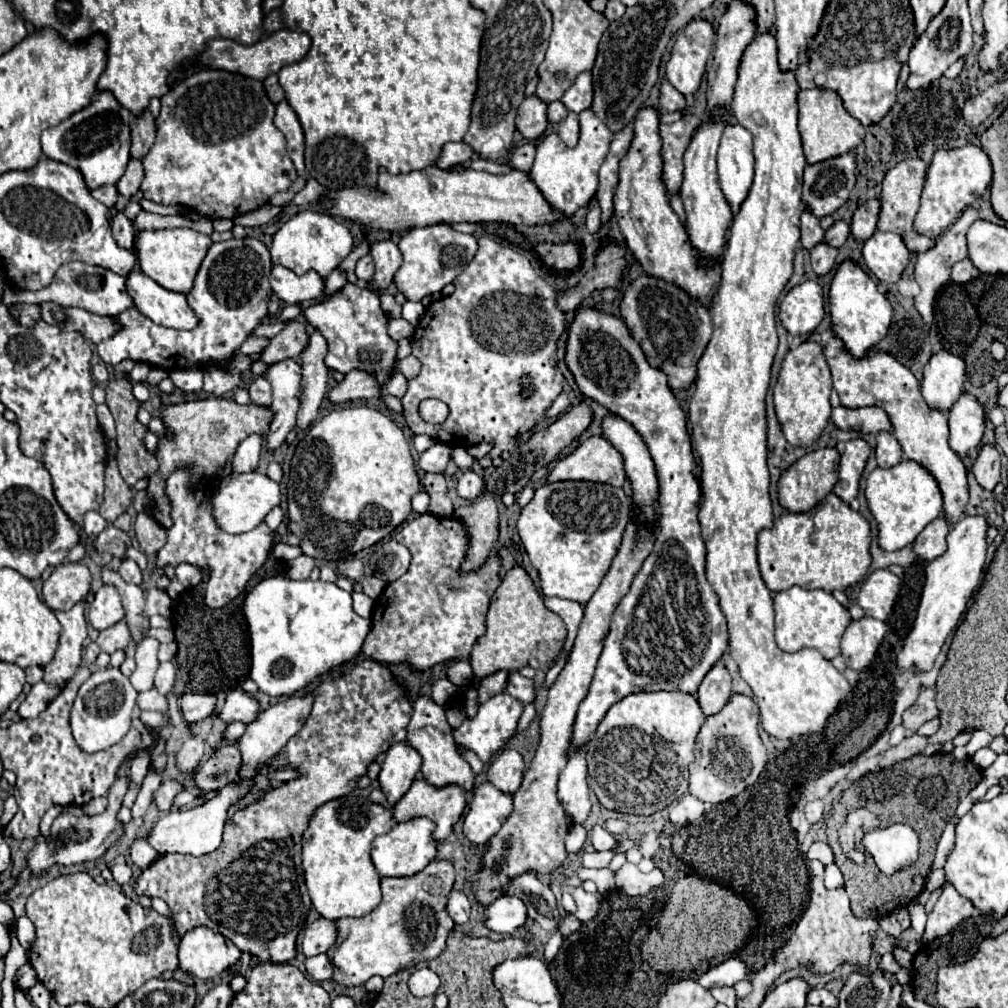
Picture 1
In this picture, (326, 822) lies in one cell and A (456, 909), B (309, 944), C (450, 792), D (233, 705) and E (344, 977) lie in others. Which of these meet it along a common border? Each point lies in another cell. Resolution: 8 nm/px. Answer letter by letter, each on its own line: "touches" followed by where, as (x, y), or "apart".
A: apart
B: touches (328, 919)
C: touches (391, 815)
D: apart
E: touches (372, 909)

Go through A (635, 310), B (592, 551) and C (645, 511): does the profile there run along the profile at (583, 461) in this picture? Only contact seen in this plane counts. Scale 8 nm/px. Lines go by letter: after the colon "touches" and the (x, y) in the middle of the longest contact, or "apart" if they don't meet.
A: apart
B: touches (584, 480)
C: touches (619, 453)

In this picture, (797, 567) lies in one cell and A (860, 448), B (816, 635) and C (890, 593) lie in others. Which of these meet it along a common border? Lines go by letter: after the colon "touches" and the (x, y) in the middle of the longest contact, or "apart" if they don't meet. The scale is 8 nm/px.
A: touches (839, 497)
B: touches (804, 588)
C: touches (864, 579)

